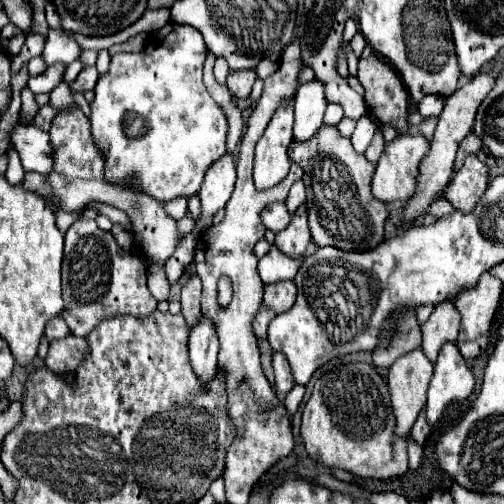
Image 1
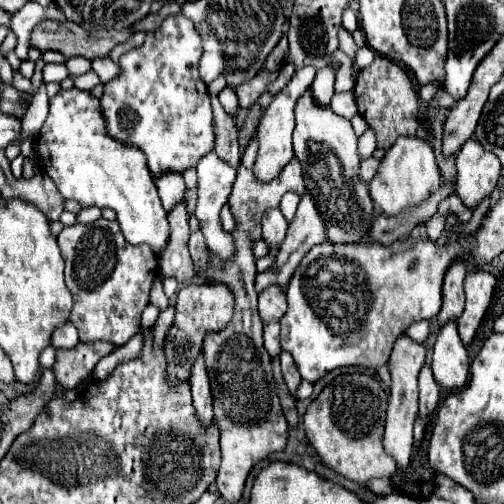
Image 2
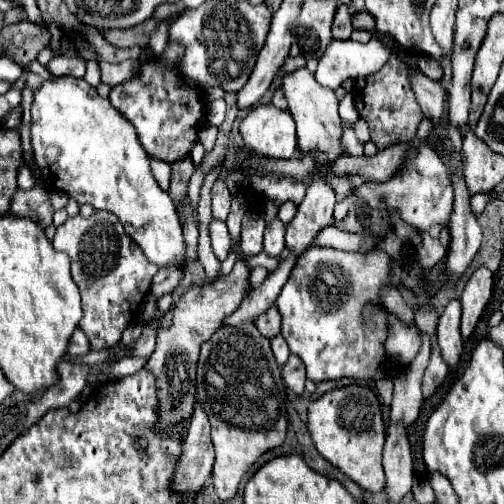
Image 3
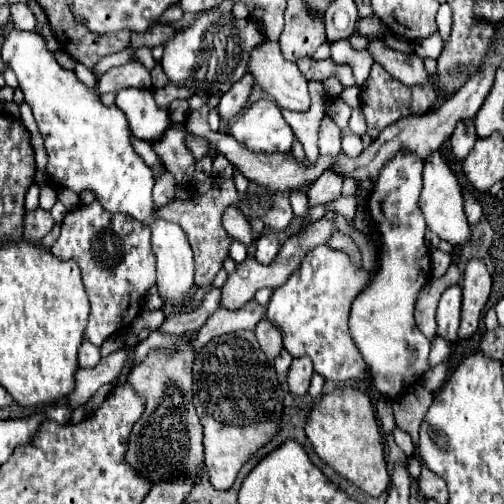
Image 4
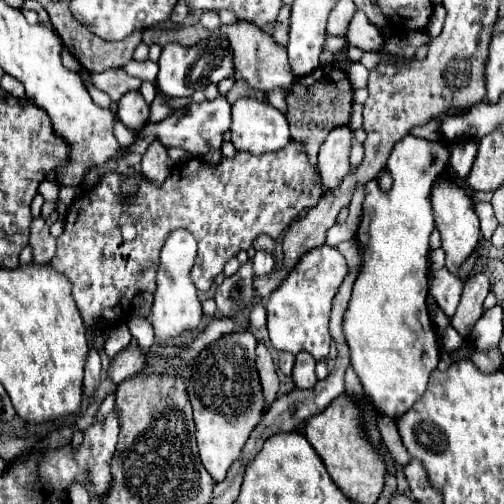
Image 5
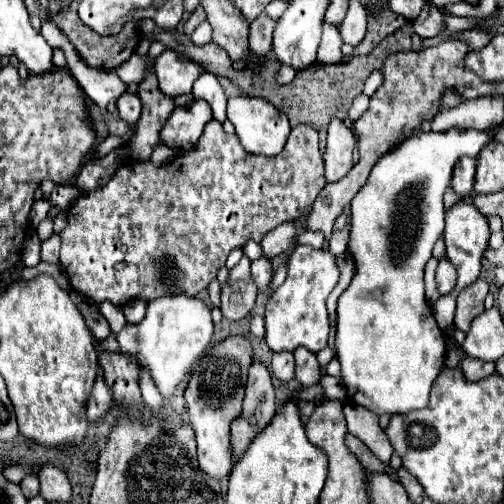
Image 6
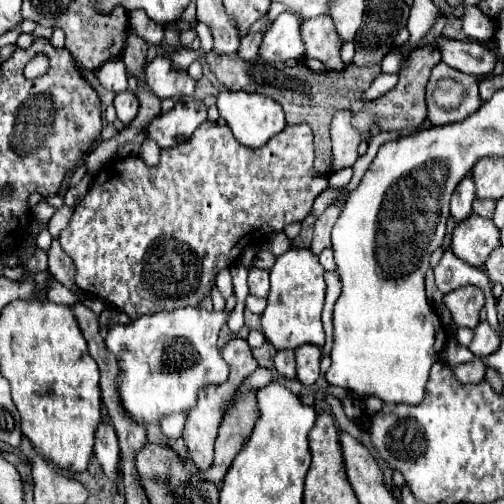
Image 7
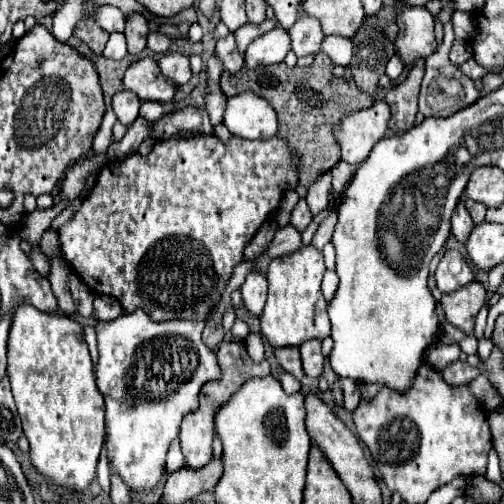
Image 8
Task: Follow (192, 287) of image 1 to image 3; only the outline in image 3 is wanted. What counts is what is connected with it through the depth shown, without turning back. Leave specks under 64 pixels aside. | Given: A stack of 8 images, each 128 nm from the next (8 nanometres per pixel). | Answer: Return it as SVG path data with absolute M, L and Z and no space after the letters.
M236 262L228 276L216 278L214 282L208 282L204 286L190 288L178 298L178 304L174 304L172 326L158 332L156 350L146 364L146 368L154 372L158 382L158 402L162 402L160 412L164 412L160 420L176 422L176 418L180 420L180 416L182 420L190 418L196 400L196 364L200 348L218 328L222 328L224 318L230 316L240 306L248 278L250 268L244 262Z

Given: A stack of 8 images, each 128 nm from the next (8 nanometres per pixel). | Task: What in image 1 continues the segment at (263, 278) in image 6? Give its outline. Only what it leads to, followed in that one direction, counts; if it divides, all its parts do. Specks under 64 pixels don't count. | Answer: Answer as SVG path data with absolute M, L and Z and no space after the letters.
M272 202L262 210L262 222L268 230L280 232L288 226L290 222L290 212L286 210L284 202Z

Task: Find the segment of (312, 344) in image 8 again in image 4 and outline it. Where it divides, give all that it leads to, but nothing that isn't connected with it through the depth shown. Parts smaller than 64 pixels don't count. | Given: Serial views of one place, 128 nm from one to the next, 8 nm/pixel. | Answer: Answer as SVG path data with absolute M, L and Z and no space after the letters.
M294 358L290 368L288 368L288 388L290 388L290 392L296 394L296 396L304 396L308 392L312 374L314 374L312 360Z

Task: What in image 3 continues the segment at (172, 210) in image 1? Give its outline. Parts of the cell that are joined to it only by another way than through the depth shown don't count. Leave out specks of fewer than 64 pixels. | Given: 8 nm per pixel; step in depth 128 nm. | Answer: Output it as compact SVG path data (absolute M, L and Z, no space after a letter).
M150 158L150 168L152 168L152 174L158 182L158 186L162 190L168 190L168 184L170 184L170 174L172 174L172 166L168 162L162 162L162 160L156 160L156 158Z

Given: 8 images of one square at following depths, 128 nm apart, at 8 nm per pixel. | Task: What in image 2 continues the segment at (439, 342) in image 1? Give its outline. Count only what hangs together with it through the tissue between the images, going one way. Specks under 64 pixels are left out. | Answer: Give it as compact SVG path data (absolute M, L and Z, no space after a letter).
M454 262L448 268L448 272L444 276L444 290L442 290L444 304L442 304L442 310L436 316L438 326L444 326L448 320L458 320L460 318L460 312L464 310L464 290L462 290L462 284L464 284L466 270L468 268L466 268L464 262Z

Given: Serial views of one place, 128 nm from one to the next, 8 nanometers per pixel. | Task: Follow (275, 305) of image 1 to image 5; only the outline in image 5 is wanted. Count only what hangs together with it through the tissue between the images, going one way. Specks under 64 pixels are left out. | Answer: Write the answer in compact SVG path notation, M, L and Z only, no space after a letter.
M258 342L258 346L256 346L256 366L260 372L260 382L264 388L266 406L270 406L276 398L276 392L278 392L278 374L276 374L274 358L272 358L270 350L264 346L264 342Z

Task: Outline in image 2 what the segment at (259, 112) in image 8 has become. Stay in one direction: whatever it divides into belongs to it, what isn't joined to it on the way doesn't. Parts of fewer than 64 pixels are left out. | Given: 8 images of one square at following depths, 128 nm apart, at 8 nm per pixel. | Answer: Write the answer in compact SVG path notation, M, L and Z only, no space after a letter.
M300 68L294 72L292 80L290 80L290 86L294 90L282 90L274 96L272 104L266 108L264 116L260 118L258 126L256 126L256 132L258 132L258 142L260 142L260 150L258 150L258 158L256 158L256 164L254 164L254 176L260 180L260 182L270 182L274 180L282 168L294 158L294 152L292 152L292 132L294 132L294 108L296 108L296 102L298 98L306 92L306 88L310 88L312 80L314 80L314 74L316 70L314 68Z

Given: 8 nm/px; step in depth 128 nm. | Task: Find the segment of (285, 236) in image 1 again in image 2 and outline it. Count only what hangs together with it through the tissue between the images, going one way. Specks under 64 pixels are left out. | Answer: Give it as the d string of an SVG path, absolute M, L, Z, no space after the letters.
M306 192L298 204L296 216L288 226L288 234L284 238L284 242L280 244L280 252L278 252L278 268L276 272L264 272L256 276L256 290L262 292L264 288L272 286L272 284L282 284L286 286L288 280L292 278L294 270L298 268L300 260L304 258L304 254L326 240L324 234L324 222L322 216L318 214L310 194Z

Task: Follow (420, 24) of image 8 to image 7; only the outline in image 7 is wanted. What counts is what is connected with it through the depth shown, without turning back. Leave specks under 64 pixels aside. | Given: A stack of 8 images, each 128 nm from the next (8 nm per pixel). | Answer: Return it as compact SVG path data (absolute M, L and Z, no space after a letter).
M438 38L438 50L442 52L442 60L464 74L470 76L490 76L496 66L496 56L490 52L488 46L472 40L452 40L452 38Z

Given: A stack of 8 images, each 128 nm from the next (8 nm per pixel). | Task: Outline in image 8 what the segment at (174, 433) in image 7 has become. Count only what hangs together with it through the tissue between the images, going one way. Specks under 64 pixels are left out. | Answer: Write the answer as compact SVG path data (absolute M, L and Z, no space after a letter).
M174 440L174 442L172 442L172 448L168 450L166 468L168 468L168 472L176 472L176 470L180 470L182 466L184 466L184 456L182 456L182 452L180 452L180 442Z

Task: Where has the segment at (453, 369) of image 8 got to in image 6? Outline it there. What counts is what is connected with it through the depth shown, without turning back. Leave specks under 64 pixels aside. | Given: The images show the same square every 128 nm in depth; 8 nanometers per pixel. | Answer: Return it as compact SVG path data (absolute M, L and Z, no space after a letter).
M466 356L460 366L462 366L462 370L464 370L464 374L466 374L468 380L486 378L486 376L490 376L490 374L496 370L496 364L494 364L494 362L476 360L476 358L470 358L470 356Z

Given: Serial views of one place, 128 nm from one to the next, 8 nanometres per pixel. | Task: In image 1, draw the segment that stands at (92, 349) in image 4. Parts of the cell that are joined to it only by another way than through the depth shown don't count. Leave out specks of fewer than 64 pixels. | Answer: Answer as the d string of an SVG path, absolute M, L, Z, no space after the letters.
M54 316L54 318L46 324L44 334L46 334L48 340L56 340L56 338L64 338L64 336L68 336L70 330L68 330L66 322L62 320L62 316Z

